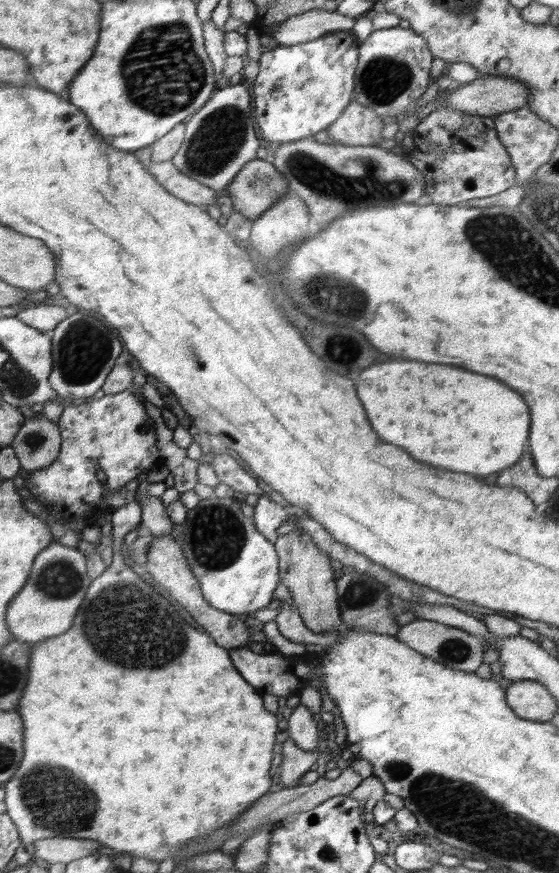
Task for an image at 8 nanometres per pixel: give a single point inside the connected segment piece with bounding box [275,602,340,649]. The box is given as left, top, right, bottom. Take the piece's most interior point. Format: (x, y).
(290, 624)

